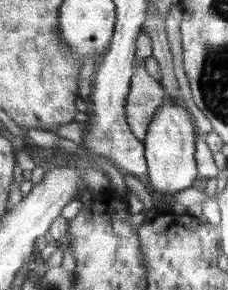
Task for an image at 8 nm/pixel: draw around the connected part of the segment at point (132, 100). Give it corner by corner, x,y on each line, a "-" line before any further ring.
141,61
136,66
126,104
130,127
139,140
145,141
149,125
163,106
166,97
167,93
161,80
154,79
146,71
144,61

